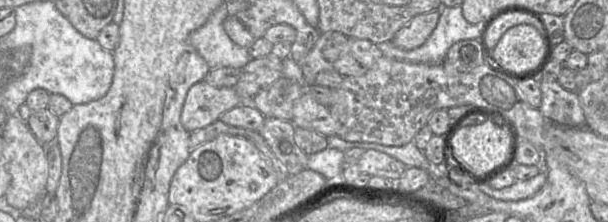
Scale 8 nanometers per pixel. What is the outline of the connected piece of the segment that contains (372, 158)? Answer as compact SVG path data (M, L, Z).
M365 150L357 164L361 171L369 176L386 178L392 182L397 181L406 166L397 159L377 150Z

